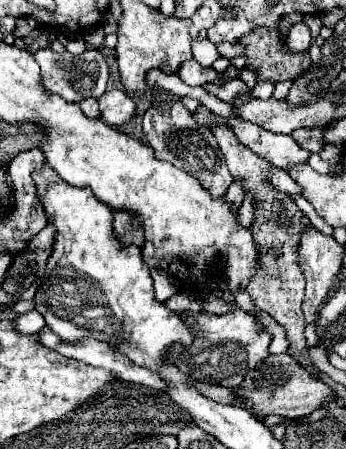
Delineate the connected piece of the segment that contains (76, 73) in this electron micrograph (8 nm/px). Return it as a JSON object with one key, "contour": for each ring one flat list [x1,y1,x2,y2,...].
{"contour":[[39,49,33,55,35,55,35,61,41,67,45,89,49,93,61,95,69,103,79,103,85,97,95,97,97,99,107,89,109,65,101,59,101,51,97,51,97,49,85,51,81,55,71,55,69,51,65,51,65,53,59,55,59,53,51,51,51,49]]}

